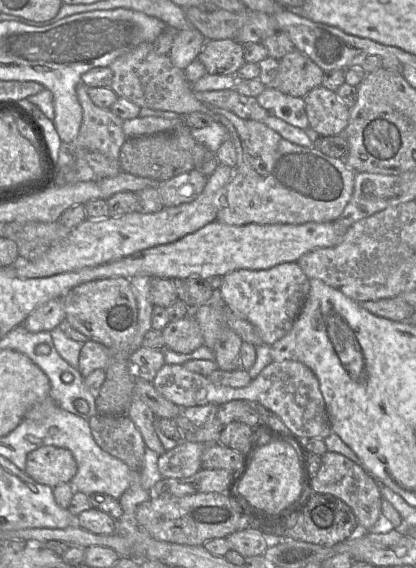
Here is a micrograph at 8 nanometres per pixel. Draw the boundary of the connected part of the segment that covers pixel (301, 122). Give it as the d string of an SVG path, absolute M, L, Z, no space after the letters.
M266 86L256 99L260 106L275 117L303 130L309 128L303 97L289 96L272 86Z

